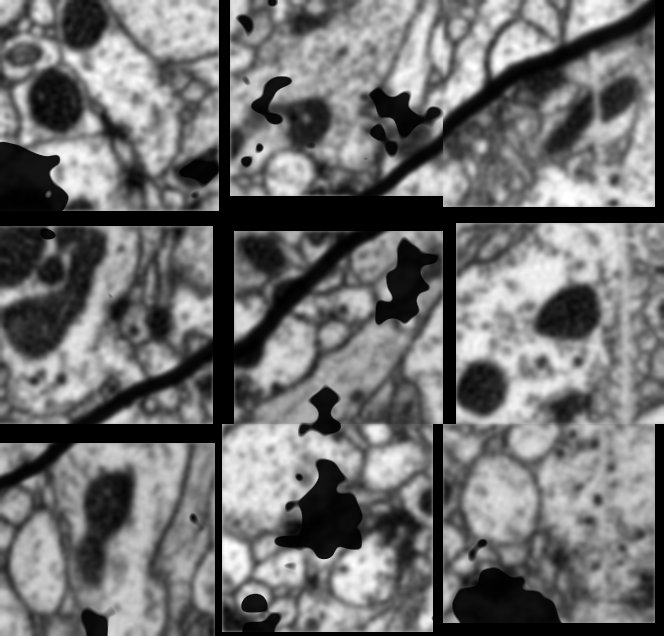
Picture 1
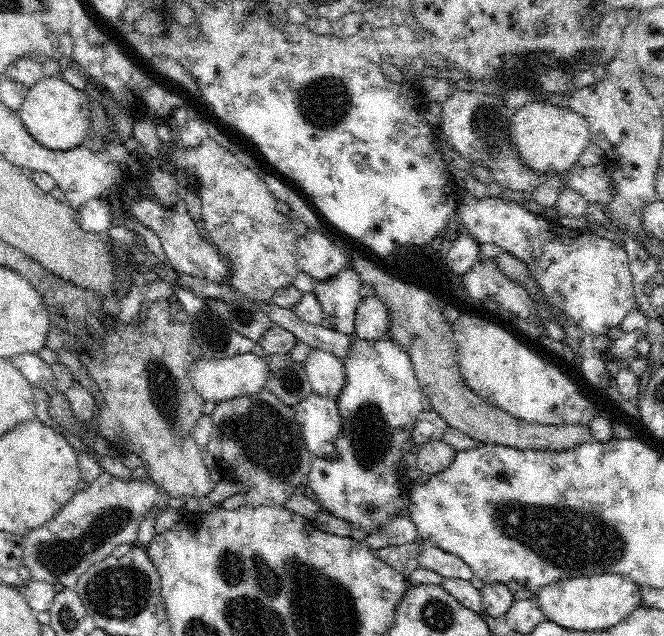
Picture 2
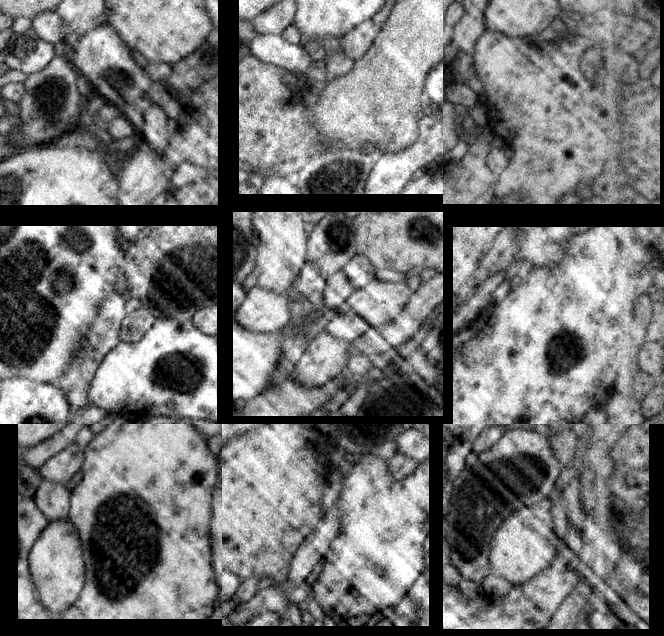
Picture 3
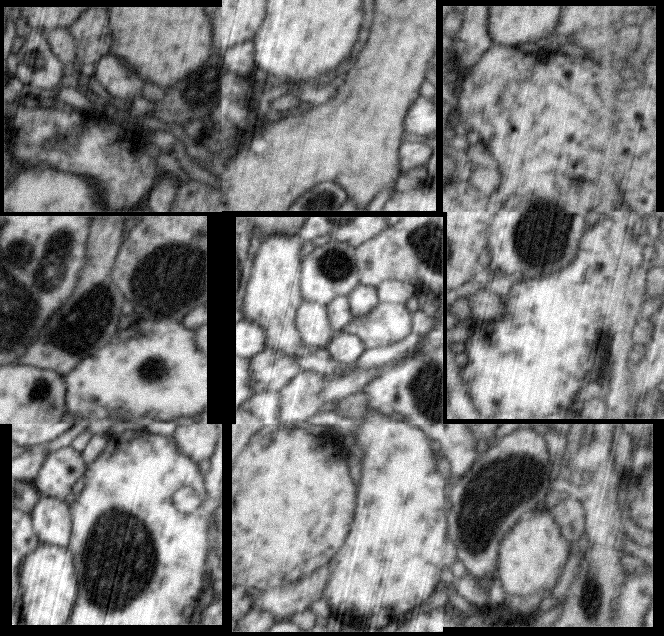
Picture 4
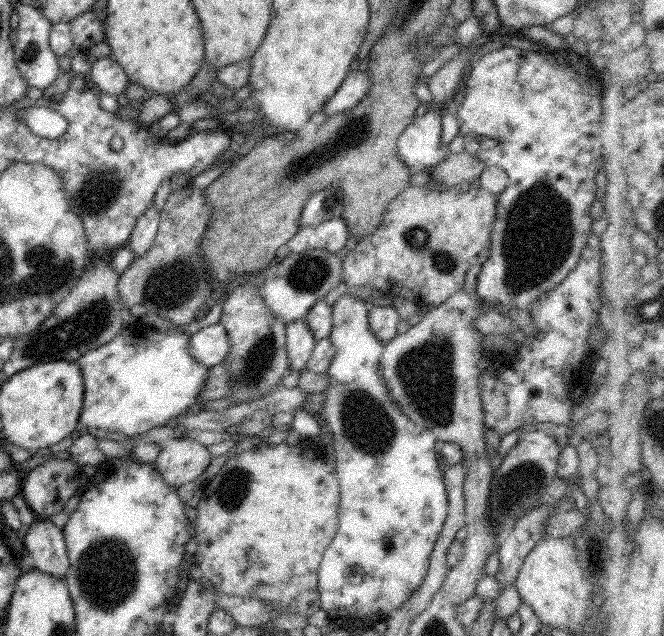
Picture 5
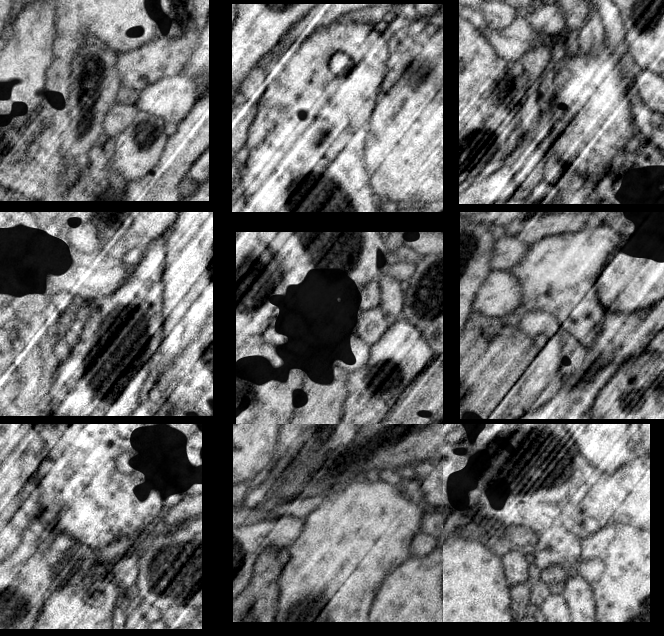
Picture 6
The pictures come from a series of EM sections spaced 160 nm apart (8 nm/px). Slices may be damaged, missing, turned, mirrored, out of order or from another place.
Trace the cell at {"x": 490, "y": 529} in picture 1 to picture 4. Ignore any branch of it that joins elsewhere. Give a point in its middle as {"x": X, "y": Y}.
{"x": 532, "y": 555}

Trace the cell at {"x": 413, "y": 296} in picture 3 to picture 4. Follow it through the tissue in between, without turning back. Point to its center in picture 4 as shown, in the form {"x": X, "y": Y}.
{"x": 273, "y": 296}

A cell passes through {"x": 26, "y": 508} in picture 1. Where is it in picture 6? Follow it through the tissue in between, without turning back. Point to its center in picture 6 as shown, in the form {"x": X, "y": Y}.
{"x": 655, "y": 91}

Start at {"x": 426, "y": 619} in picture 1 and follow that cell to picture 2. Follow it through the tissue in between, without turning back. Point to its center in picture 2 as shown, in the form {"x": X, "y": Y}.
{"x": 661, "y": 217}

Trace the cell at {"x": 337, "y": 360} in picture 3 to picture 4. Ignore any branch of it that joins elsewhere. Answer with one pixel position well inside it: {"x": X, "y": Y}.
{"x": 300, "y": 398}

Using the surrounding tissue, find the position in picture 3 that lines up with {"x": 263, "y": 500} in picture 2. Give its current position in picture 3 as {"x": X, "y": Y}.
{"x": 138, "y": 259}

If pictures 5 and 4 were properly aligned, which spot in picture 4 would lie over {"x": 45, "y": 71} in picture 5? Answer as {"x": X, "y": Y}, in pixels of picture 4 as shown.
{"x": 49, "y": 78}

